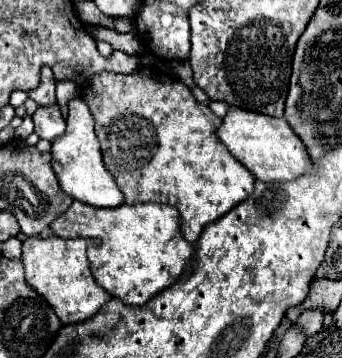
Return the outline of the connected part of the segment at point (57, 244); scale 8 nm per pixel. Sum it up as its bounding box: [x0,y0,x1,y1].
[22,236,110,324]

